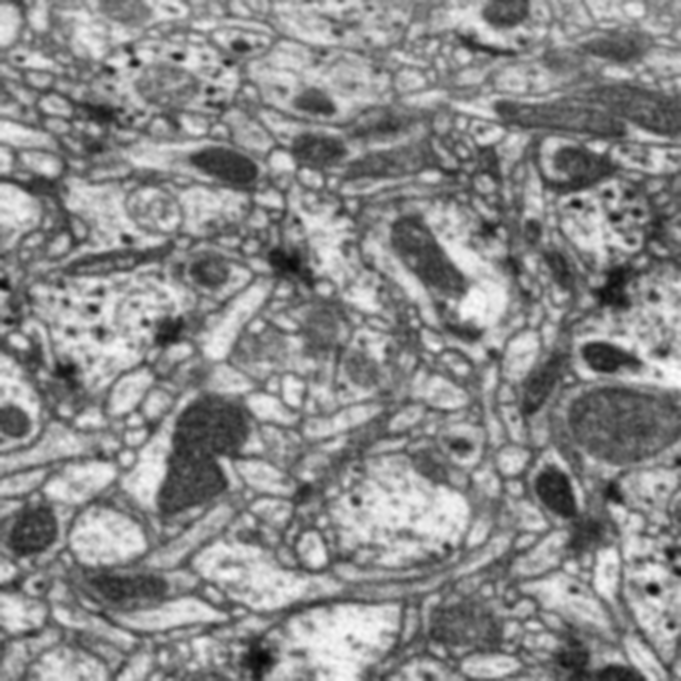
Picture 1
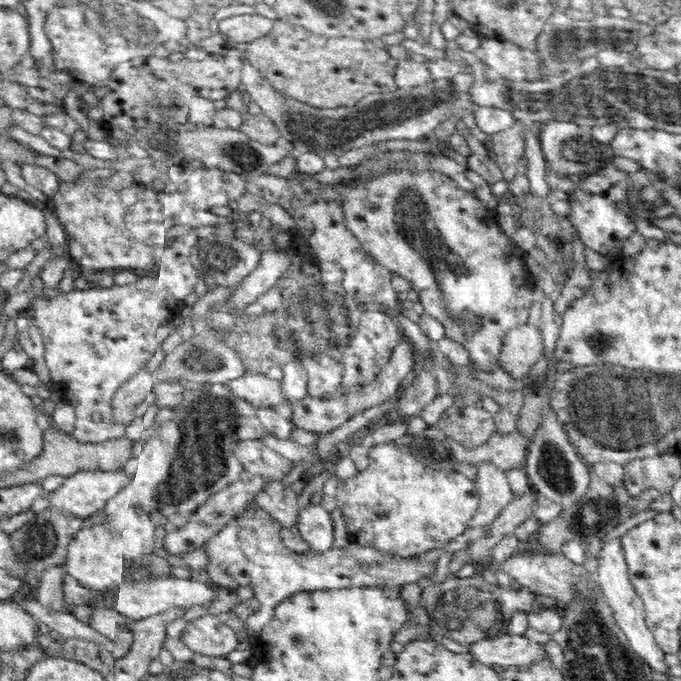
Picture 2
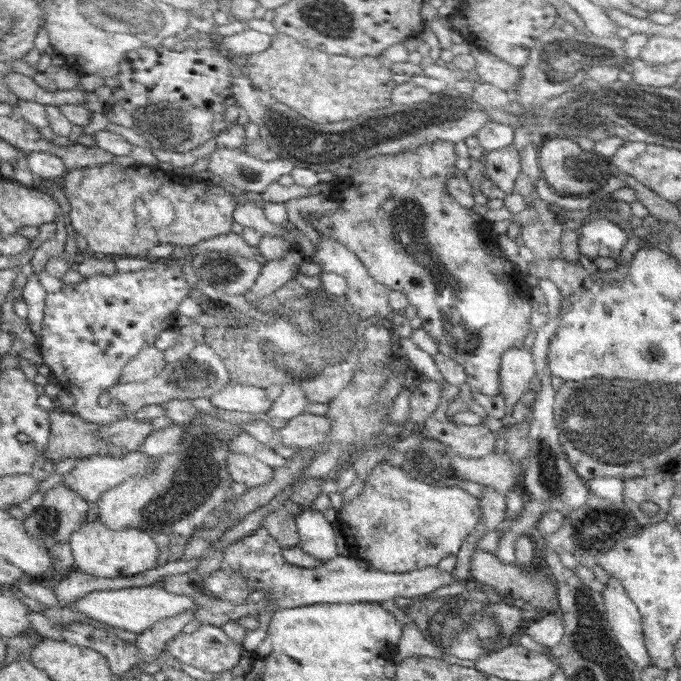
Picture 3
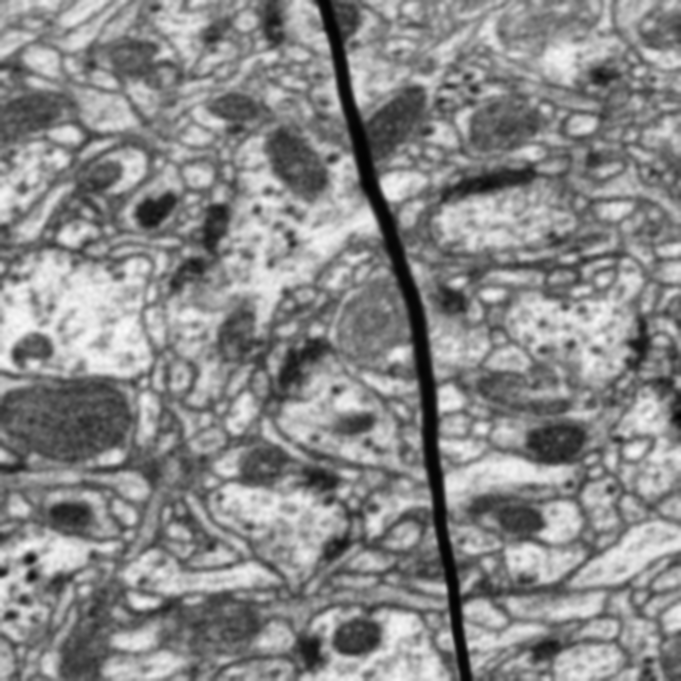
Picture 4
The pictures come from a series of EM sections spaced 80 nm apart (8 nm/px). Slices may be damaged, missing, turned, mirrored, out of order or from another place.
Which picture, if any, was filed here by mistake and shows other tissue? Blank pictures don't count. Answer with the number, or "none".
none

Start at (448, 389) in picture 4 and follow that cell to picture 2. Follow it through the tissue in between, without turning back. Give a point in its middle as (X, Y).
(258, 390)

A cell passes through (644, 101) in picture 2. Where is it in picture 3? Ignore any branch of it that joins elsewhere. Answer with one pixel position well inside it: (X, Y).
(635, 113)

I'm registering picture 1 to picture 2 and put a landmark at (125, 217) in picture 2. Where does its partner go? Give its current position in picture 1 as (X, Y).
(128, 203)

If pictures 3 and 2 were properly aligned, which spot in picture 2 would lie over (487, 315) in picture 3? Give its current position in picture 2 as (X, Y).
(490, 301)

